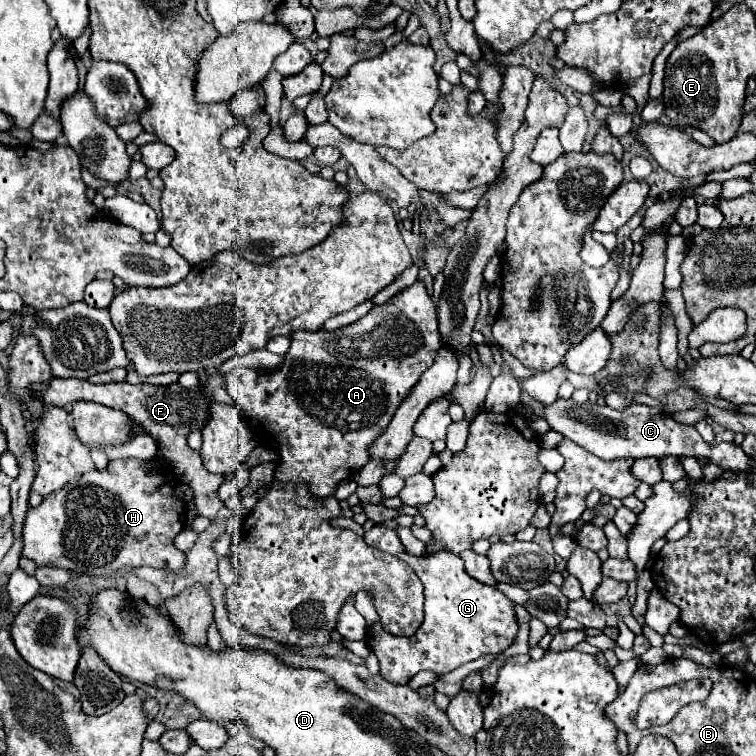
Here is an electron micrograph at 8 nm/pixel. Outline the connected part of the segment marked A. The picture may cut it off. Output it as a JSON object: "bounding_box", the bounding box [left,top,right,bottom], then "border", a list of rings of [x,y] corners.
{"bounding_box":[226,281,442,497],"border":[[[416,281],[348,327],[336,331],[296,331],[290,339],[292,345],[280,369],[260,373],[248,367],[236,367],[226,375],[228,393],[248,417],[248,425],[258,443],[278,453],[276,477],[280,481],[304,481],[314,495],[330,497],[344,479],[350,479],[352,473],[360,471],[370,461],[370,445],[386,431],[394,411],[418,377],[432,367],[434,355],[442,345],[436,305],[424,285]]]}

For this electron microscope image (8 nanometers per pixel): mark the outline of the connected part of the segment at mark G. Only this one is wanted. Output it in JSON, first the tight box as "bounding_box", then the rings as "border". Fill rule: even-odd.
{"bounding_box":[364,525,518,685],"border":[[[374,525],[370,531],[366,531],[364,541],[406,561],[424,585],[424,623],[420,625],[416,635],[396,637],[386,633],[380,623],[374,623],[370,627],[370,649],[378,657],[380,677],[384,677],[388,683],[408,685],[408,681],[424,669],[444,675],[482,655],[500,653],[514,643],[518,635],[514,601],[502,595],[496,587],[488,587],[472,579],[464,571],[464,561],[458,555],[440,551],[430,557],[414,557],[404,549],[398,533],[384,525]]]}

